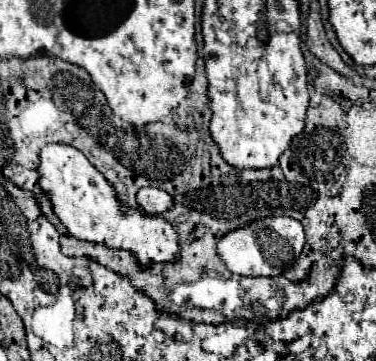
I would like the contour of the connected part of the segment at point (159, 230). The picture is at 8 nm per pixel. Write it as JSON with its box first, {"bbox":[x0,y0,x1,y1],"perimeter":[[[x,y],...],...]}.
{"bbox":[37,143,181,269],"perimeter":[[[51,143],[41,149],[37,171],[39,187],[43,193],[47,193],[47,199],[53,205],[53,213],[61,219],[61,223],[75,239],[103,243],[111,249],[125,249],[135,255],[139,269],[149,269],[155,263],[175,263],[179,259],[181,243],[175,227],[161,217],[151,217],[161,215],[173,207],[169,193],[155,187],[143,187],[137,193],[137,203],[149,215],[127,209],[127,205],[117,199],[113,187],[89,163],[89,159],[79,149],[61,143]]]}

